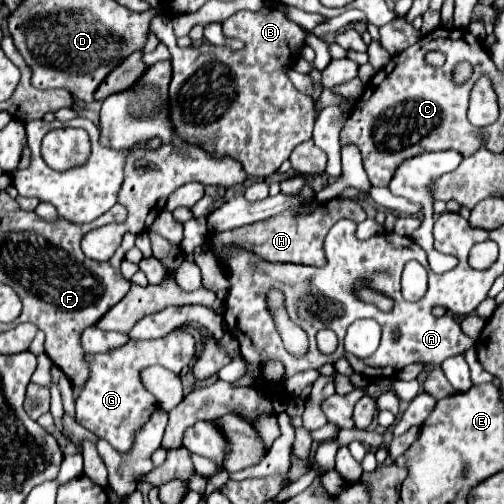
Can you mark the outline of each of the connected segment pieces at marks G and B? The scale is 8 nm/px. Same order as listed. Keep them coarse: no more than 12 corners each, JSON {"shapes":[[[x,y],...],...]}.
{"shapes":[[[184,328],[86,354],[76,422],[120,454],[158,410],[140,372],[196,360]],[[278,8],[172,56],[182,140],[270,176],[312,138],[314,100],[288,78],[306,30]]]}

